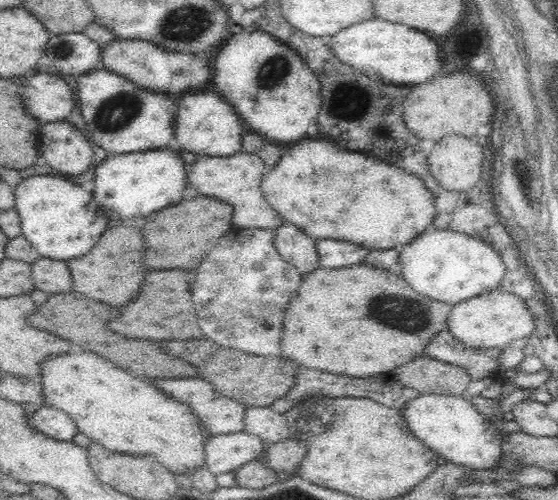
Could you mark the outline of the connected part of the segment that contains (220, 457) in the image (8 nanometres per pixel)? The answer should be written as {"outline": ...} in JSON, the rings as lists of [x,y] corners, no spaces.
{"outline":[[[244,430],[228,434],[209,435],[204,440],[204,466],[215,475],[230,474],[246,462],[259,460],[265,448],[266,444],[260,437],[248,434]]]}

